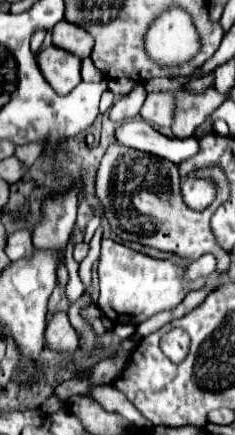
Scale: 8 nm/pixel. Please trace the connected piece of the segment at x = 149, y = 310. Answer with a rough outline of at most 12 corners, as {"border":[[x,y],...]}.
{"border":[[101,239],[99,309],[141,325],[177,307],[185,267]]}

